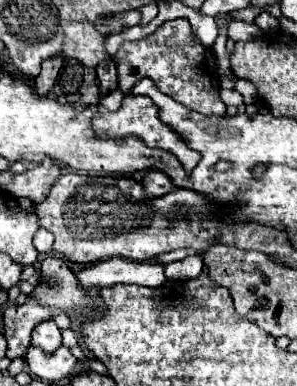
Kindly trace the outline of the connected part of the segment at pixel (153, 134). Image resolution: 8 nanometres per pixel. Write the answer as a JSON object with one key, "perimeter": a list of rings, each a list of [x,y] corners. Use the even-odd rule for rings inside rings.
{"perimeter":[[[126,94],[120,110],[116,110],[116,112],[100,110],[98,116],[94,118],[94,130],[96,130],[96,134],[98,134],[100,138],[138,136],[138,138],[142,138],[148,146],[156,146],[156,148],[162,148],[162,150],[172,152],[172,154],[180,160],[180,164],[182,164],[186,170],[192,170],[192,168],[198,164],[196,152],[190,150],[190,148],[186,146],[186,142],[184,142],[174,130],[170,130],[168,126],[164,126],[164,124],[160,122],[160,118],[158,118],[158,108],[152,104],[152,100],[146,100],[146,96]]]}

